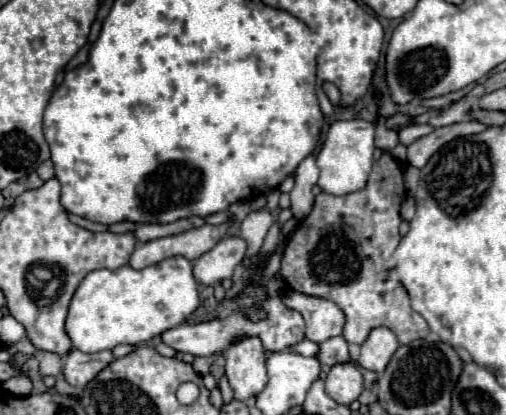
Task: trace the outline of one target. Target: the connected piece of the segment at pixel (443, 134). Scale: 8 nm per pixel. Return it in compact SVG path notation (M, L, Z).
M465 120L459 124L449 124L443 128L435 128L431 134L417 138L413 144L407 146L407 162L415 168L423 168L427 160L449 140L455 140L457 136L471 136L483 132L487 126L483 126L477 120Z

